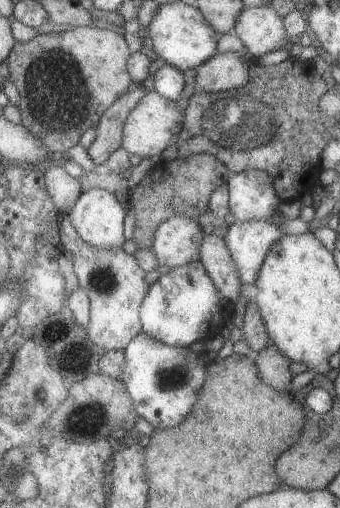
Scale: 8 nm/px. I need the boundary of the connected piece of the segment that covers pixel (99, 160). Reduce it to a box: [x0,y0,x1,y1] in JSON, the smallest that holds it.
[86,83,148,165]

